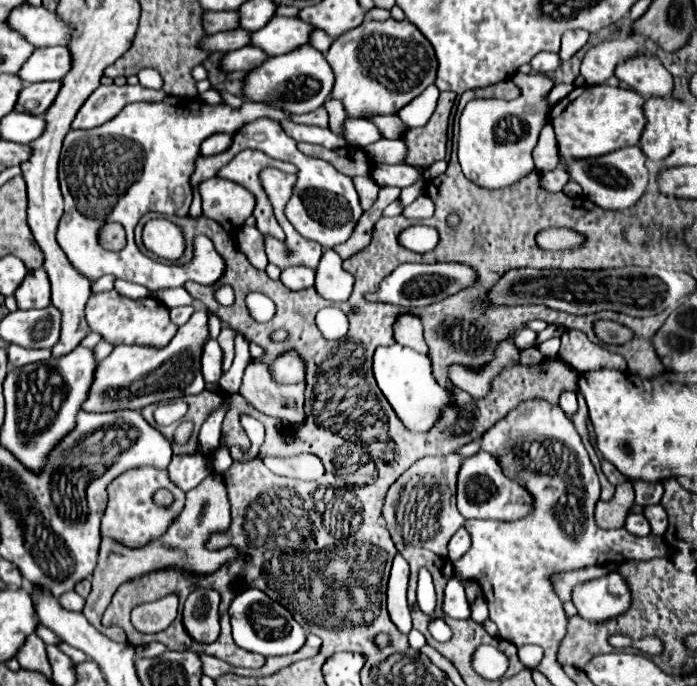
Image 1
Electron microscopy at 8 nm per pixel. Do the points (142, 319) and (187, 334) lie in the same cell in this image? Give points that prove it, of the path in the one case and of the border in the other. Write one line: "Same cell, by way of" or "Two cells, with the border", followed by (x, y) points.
Two cells, with the border (114, 346), (120, 346), (124, 344), (163, 349), (176, 336), (177, 328)

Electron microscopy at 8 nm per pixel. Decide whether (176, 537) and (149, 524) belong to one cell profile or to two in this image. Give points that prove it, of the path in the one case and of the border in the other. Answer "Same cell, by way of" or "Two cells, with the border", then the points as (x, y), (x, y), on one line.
Two cells, with the border (146, 545), (160, 540), (179, 517)

